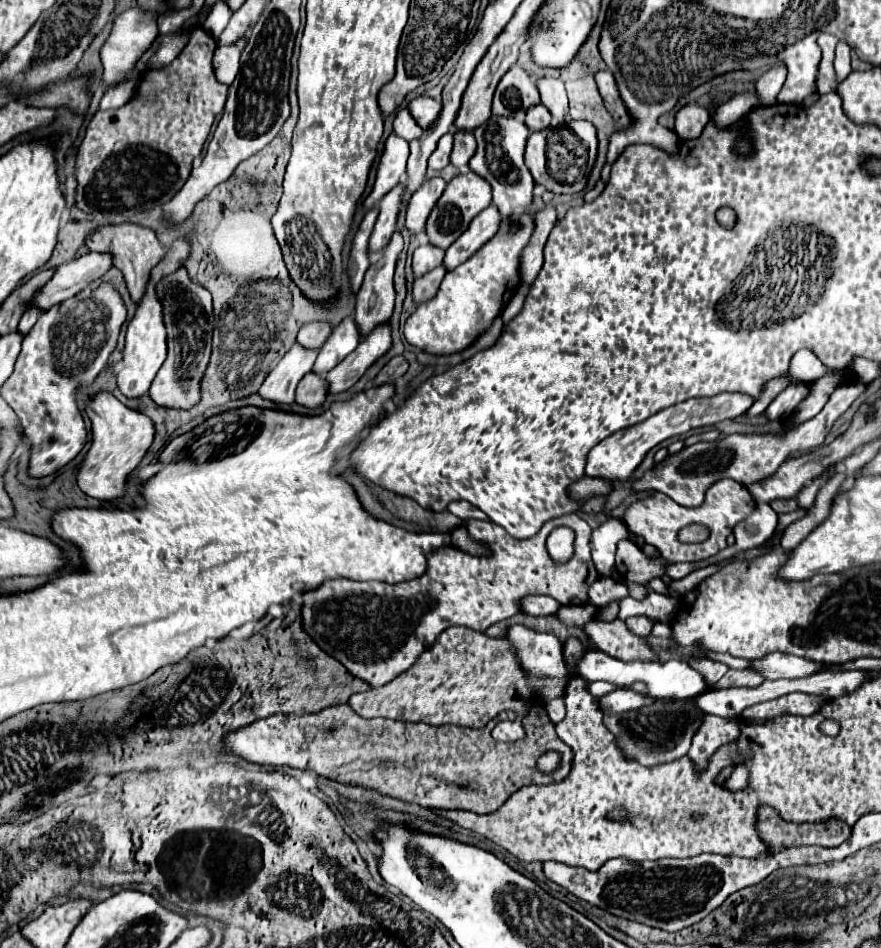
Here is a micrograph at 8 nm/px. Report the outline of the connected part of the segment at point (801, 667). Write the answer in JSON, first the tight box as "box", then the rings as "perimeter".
{"box":[750,652,828,680],"perimeter":[[[778,652],[768,654],[766,658],[750,664],[750,668],[762,672],[764,678],[768,678],[768,680],[778,680],[778,678],[806,678],[806,676],[822,672],[826,666],[828,664],[812,662],[812,660],[790,656],[790,654],[778,654]]]}

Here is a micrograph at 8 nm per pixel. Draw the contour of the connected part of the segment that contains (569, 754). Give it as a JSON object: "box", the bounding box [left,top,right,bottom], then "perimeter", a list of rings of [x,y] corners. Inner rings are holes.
{"box":[222,704,574,814],"perimeter":[[[348,704],[330,706],[320,710],[318,714],[274,714],[262,720],[256,720],[244,728],[232,730],[222,738],[224,752],[240,756],[246,762],[260,766],[290,766],[298,770],[310,770],[318,776],[336,780],[348,786],[362,786],[366,790],[376,790],[384,796],[398,798],[402,802],[420,804],[428,808],[444,808],[444,810],[474,810],[478,814],[494,812],[510,794],[528,784],[550,784],[562,782],[572,770],[574,752],[568,744],[564,744],[556,732],[554,724],[548,718],[548,712],[542,706],[532,706],[522,716],[522,726],[526,730],[526,738],[512,744],[496,744],[490,736],[496,720],[490,720],[484,728],[472,730],[462,726],[430,726],[430,724],[412,724],[412,722],[394,722],[394,720],[366,720],[358,716]],[[546,750],[558,750],[562,754],[560,768],[554,774],[540,774],[536,770],[536,760]]]}

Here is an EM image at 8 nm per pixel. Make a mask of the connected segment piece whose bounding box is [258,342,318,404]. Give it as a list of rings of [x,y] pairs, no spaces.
[[[294,342],[294,346],[288,350],[288,354],[276,364],[276,368],[266,376],[264,384],[260,386],[260,396],[268,398],[272,402],[292,404],[294,402],[294,390],[304,374],[308,374],[316,362],[318,350],[306,348],[300,342]]]

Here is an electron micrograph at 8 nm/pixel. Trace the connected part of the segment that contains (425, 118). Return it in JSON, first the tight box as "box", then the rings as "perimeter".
{"box":[406,96,440,128],"perimeter":[[[416,96],[412,102],[408,102],[406,108],[414,116],[414,120],[418,122],[418,126],[426,128],[438,116],[440,102],[436,102],[434,98],[428,98],[428,96]]]}

